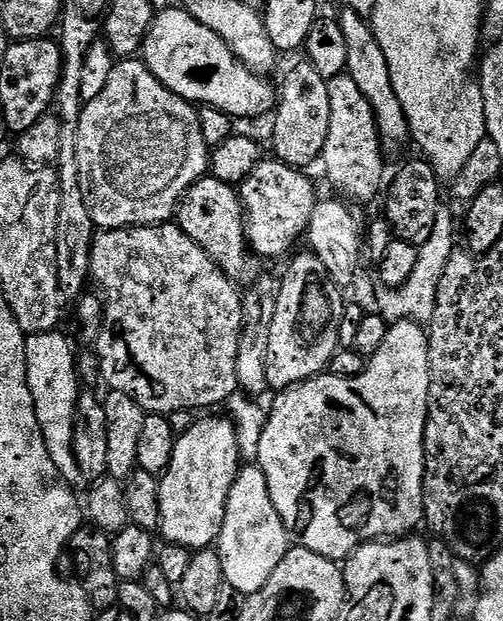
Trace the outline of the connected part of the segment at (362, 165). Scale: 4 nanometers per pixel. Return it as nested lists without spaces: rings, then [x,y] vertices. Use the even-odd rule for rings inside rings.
[[[347,73],[327,80],[329,99],[328,136],[320,161],[329,181],[346,196],[368,201],[376,196],[384,175],[384,152],[374,113]]]

